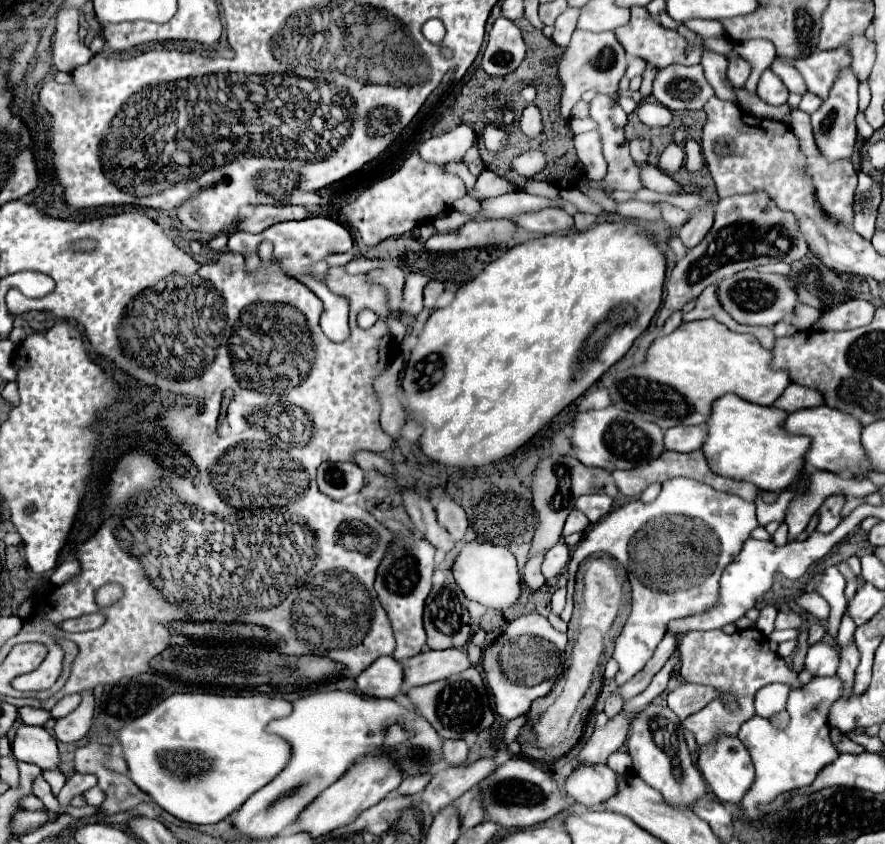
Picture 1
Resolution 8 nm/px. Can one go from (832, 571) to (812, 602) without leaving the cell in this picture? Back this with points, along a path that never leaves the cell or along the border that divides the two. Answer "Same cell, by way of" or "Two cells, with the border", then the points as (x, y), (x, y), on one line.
Two cells, with the border (815, 590), (818, 591), (819, 594), (822, 594), (823, 598), (826, 598), (827, 602), (830, 604), (831, 611), (829, 619), (827, 620)

